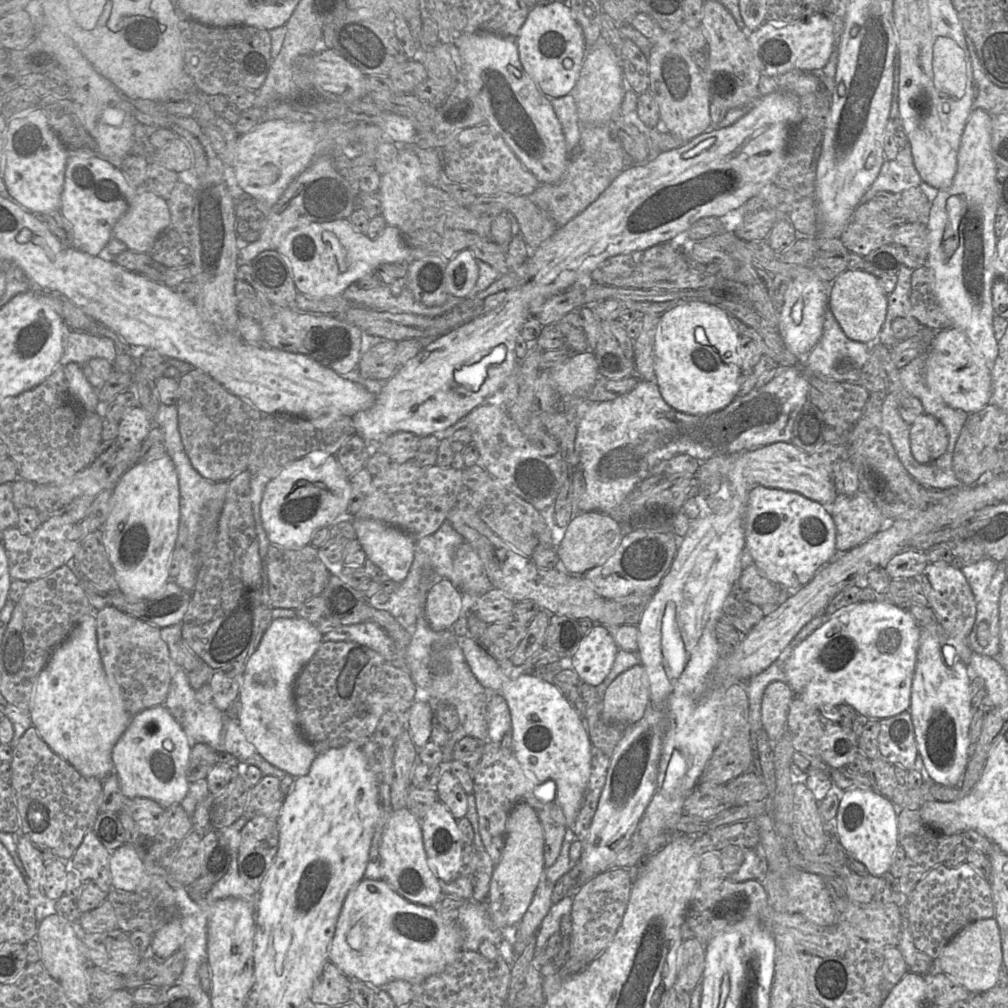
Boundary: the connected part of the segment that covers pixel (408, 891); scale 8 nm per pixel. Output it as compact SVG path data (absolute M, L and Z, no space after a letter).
M407 807L394 810L387 821L380 842L383 880L410 902L432 907L443 895L440 880L428 863L423 845L421 821Z

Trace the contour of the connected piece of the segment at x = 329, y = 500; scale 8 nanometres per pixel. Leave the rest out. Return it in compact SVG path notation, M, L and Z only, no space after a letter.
M328 456L322 462L315 460L304 457L292 462L265 487L260 515L263 528L273 545L287 549L307 546L318 529L329 528L339 516L348 513L351 486L335 456Z

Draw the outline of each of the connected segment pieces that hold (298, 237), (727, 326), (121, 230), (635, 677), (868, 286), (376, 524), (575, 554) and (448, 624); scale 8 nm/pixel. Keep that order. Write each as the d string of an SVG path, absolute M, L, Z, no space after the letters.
M339 219L311 223L289 232L276 251L290 263L297 291L307 297L321 299L341 296L351 284L374 274L382 263L394 264L410 258L411 248L397 227L387 225L378 239L371 240L356 231L348 219Z
M684 302L660 316L654 347L655 380L664 401L690 415L708 415L727 407L742 383L739 334L726 313L711 304Z
M146 188L138 190L112 233L128 249L148 253L160 234L170 227L170 212L165 199Z
M639 664L621 673L605 691L602 721L626 727L638 722L650 705L650 688L644 667Z
M846 269L829 286L828 309L848 338L862 343L874 343L886 317L887 297L877 277L862 270Z
M353 519L356 539L367 559L378 566L392 581L401 584L407 578L415 557L416 543L402 530L375 519Z
M601 511L577 512L566 527L565 535L556 548L563 570L572 575L583 575L603 564L618 548L623 538L618 522Z
M442 579L428 591L424 614L435 632L449 630L460 617L462 592L450 580Z

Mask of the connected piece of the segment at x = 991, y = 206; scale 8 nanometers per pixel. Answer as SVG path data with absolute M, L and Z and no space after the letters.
M973 108L966 122L957 155L957 168L949 188L939 189L931 203L927 218L928 267L936 299L952 326L966 336L972 349L984 359L991 370L997 355L998 344L993 331L995 314L992 303L993 261L997 239L994 231L995 215L998 208L995 180L997 163L991 150L992 116L981 108Z

